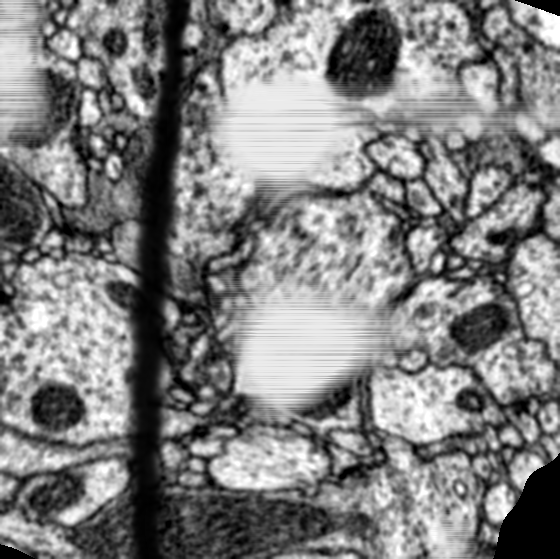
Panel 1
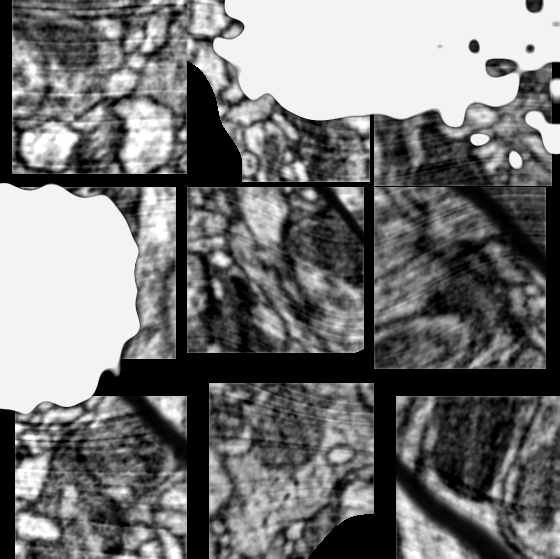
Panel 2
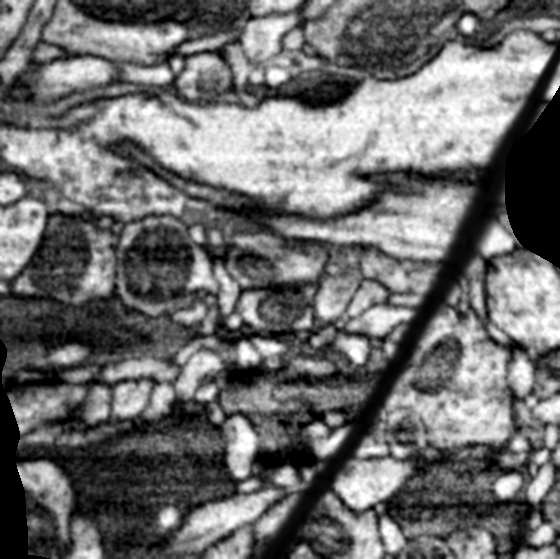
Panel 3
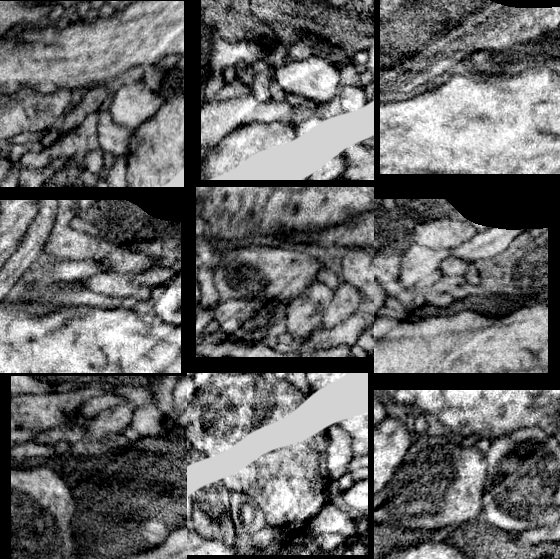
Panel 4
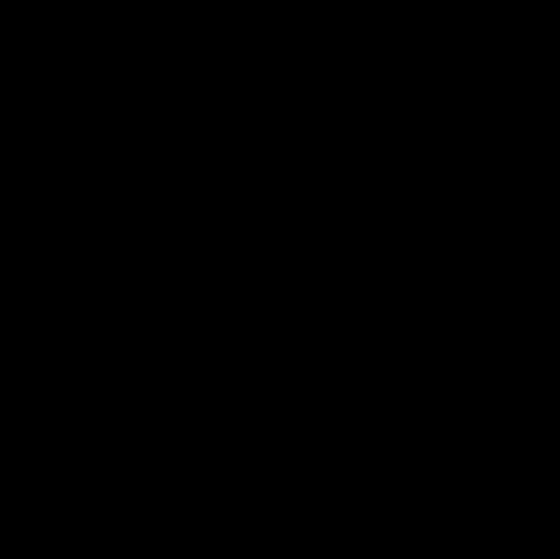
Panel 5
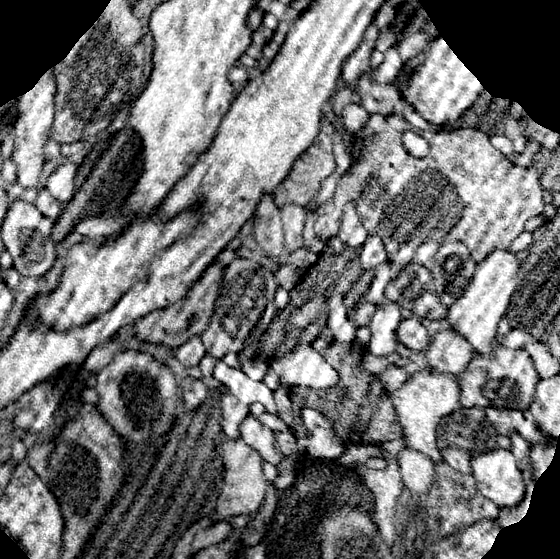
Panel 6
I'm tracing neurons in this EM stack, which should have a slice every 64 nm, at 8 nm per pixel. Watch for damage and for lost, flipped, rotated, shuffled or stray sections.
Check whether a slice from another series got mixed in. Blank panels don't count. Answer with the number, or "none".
1

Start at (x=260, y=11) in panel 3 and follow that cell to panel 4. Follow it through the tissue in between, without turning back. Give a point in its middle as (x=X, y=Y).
(x=437, y=235)

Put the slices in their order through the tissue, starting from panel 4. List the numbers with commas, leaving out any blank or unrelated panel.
4, 3, 6, 2

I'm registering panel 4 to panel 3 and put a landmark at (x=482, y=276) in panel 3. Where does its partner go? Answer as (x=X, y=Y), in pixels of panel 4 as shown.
(x=127, y=145)

